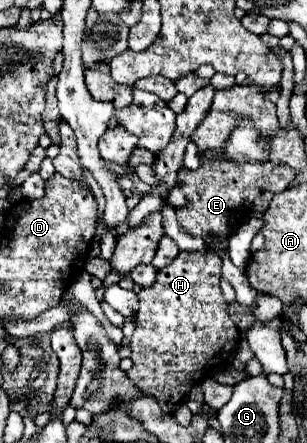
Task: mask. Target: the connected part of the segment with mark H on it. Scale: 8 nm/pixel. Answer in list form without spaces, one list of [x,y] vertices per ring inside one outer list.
[[[208,250],[206,254],[202,254],[202,252],[180,252],[180,254],[174,258],[172,264],[168,264],[164,270],[158,272],[154,286],[144,288],[144,290],[140,290],[140,294],[138,294],[138,298],[140,298],[140,308],[138,308],[138,314],[136,314],[136,330],[134,330],[132,340],[130,340],[134,366],[132,366],[132,370],[128,370],[128,378],[134,380],[134,384],[136,384],[144,394],[154,396],[154,398],[158,400],[158,404],[160,404],[166,412],[170,412],[174,406],[178,406],[178,404],[186,398],[186,394],[190,392],[190,388],[200,382],[200,378],[208,376],[208,374],[210,374],[214,368],[218,368],[218,366],[226,366],[226,364],[230,362],[230,354],[232,354],[232,350],[234,350],[234,346],[236,346],[236,342],[238,342],[238,338],[240,338],[240,336],[238,336],[238,328],[234,326],[234,322],[232,322],[232,318],[230,318],[230,314],[228,314],[228,304],[226,304],[226,300],[224,300],[224,296],[222,296],[222,290],[220,290],[220,272],[222,272],[222,260],[220,260],[220,256],[214,254],[212,250]]]

